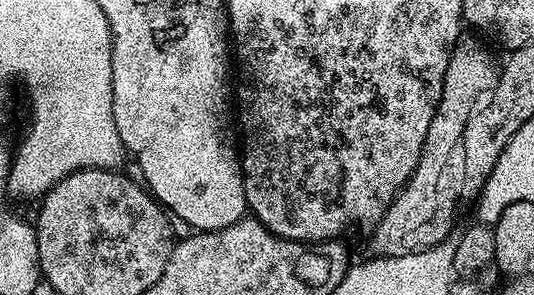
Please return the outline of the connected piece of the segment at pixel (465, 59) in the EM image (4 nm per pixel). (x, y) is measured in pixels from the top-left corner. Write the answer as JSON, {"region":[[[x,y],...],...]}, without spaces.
{"region":[[[461,33],[446,68],[442,99],[435,108],[434,119],[423,142],[422,156],[410,181],[388,206],[383,219],[371,233],[373,255],[393,258],[432,250],[449,239],[456,206],[465,195],[466,152],[462,136],[474,110],[490,104],[500,79],[499,65],[477,35]]]}

